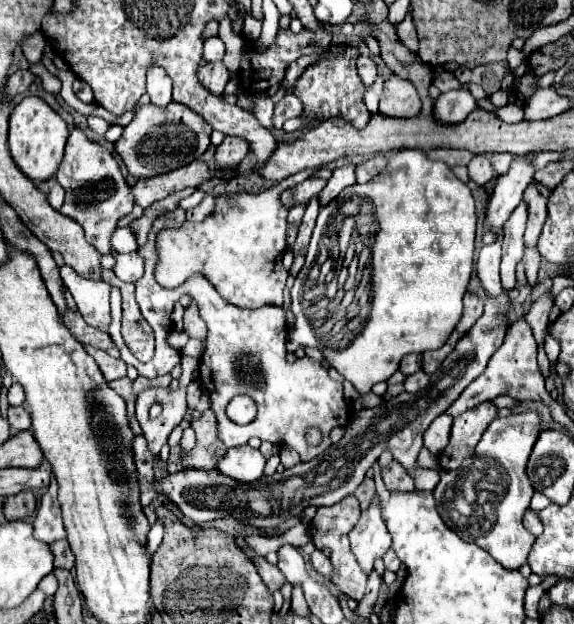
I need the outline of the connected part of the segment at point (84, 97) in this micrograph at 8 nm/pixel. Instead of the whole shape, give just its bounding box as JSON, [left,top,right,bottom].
[72,79,93,103]

